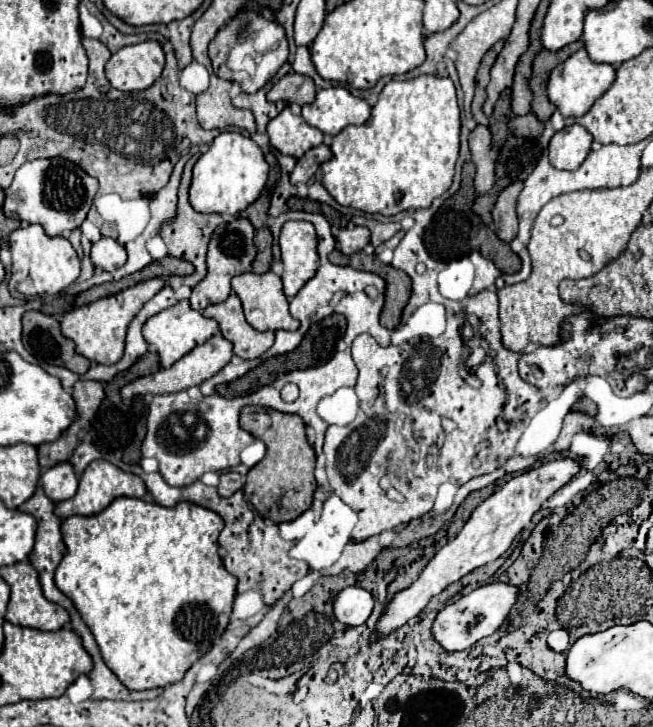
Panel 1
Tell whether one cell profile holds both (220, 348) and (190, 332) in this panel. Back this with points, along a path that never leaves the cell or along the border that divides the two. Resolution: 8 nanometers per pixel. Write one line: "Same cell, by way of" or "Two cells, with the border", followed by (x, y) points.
Two cells, with the border (162, 367), (170, 368), (177, 360), (183, 358), (185, 354), (189, 354), (191, 350), (207, 342), (211, 336), (220, 333)

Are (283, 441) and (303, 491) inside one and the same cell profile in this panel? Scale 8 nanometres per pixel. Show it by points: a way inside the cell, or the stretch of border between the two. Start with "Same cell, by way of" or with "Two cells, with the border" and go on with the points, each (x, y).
Same cell, by way of (286, 467)

